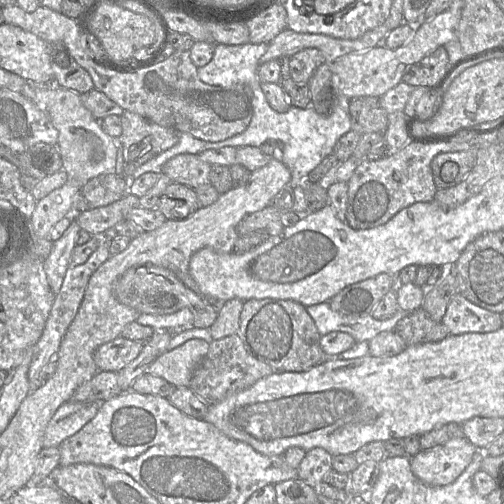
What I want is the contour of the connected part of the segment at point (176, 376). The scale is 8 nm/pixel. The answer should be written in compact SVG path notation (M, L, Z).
M190 339L173 350L160 355L146 373L161 377L177 387L189 387L196 367L209 351L209 344L202 339Z

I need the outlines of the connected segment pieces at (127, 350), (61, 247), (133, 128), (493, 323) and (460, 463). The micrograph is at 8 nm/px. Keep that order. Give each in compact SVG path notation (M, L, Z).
M118 336L99 346L93 358L99 370L118 372L139 355L143 345L144 342Z
M73 219L62 237L53 243L49 256L43 262L48 284L55 295L59 293L70 266L72 251L76 247L80 231L80 226Z
M129 111L120 118L122 133L117 140L123 149L124 175L130 181L139 166L172 148L178 142L179 132Z
M460 293L451 297L442 323L451 335L488 333L503 327L500 313L477 306Z
M467 437L454 438L412 456L411 470L424 484L449 485L467 468L478 450Z

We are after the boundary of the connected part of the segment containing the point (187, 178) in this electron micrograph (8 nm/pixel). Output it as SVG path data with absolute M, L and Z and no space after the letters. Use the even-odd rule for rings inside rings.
M180 154L168 160L162 174L168 176L173 183L183 184L196 190L210 184L211 165L203 161L199 155Z

